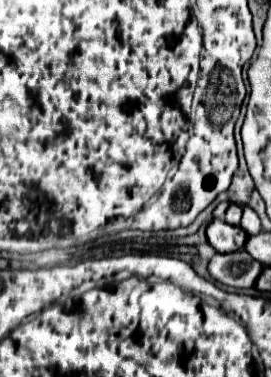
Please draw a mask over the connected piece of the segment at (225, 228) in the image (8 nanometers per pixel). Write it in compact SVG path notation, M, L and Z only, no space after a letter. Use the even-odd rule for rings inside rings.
M214 218L208 226L206 226L206 238L210 242L210 246L216 250L216 252L236 252L244 246L244 238L248 234L240 228L240 226L232 226L224 220L218 220Z

